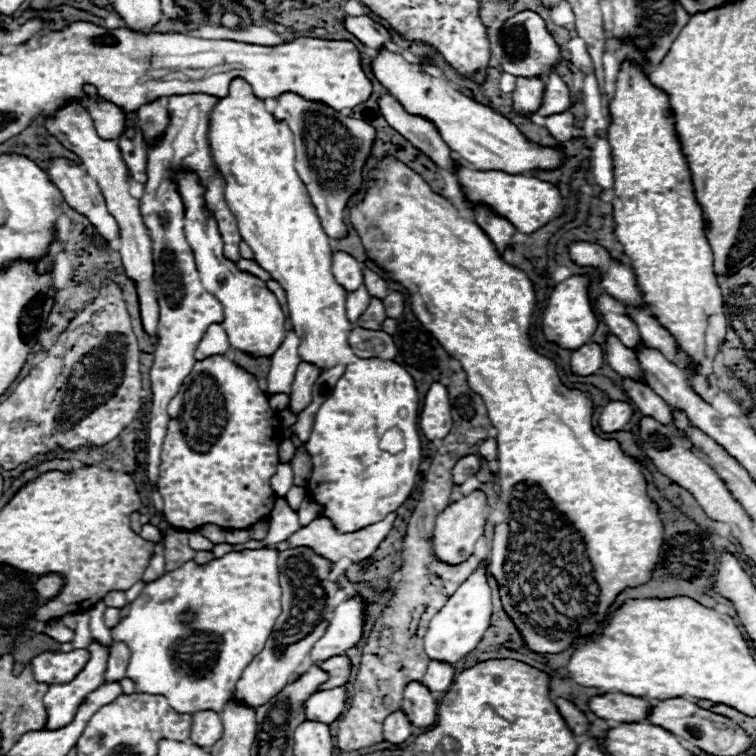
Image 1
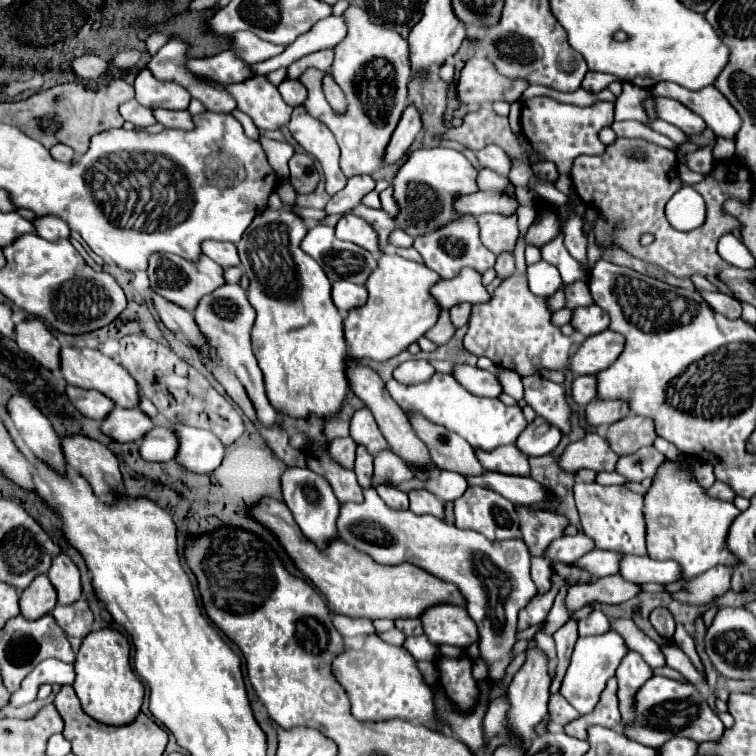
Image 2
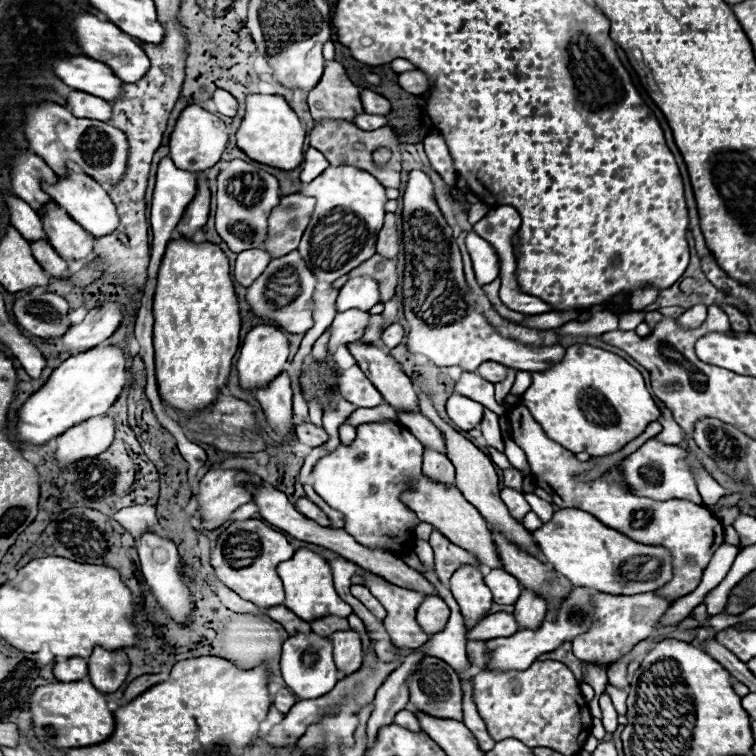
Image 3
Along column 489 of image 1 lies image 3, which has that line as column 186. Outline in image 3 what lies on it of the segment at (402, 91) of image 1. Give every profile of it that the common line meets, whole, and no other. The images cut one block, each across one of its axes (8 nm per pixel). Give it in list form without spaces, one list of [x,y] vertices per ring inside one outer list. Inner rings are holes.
[[[190,104],[182,110],[182,114],[178,116],[176,126],[170,134],[170,158],[182,170],[204,172],[220,160],[220,156],[226,148],[226,142],[228,142],[228,132],[226,132],[224,122],[218,116],[210,114],[208,110],[196,106],[196,104]]]

